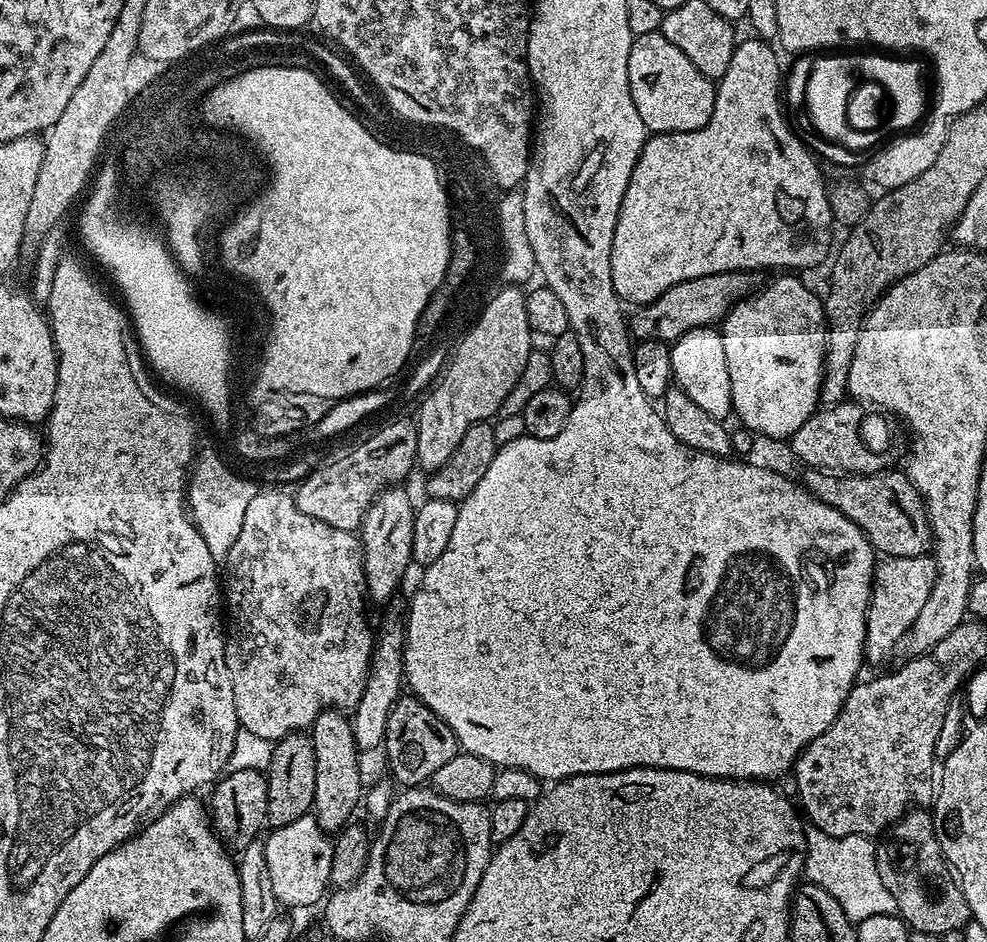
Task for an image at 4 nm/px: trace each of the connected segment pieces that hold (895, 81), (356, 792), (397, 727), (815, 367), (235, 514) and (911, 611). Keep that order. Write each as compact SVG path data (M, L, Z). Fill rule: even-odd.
M873 52L874 54L862 54L860 56L836 56L840 54L822 54L815 60L804 86L804 102L806 104L806 112L810 120L811 126L824 138L844 144L850 150L856 150L860 144L854 138L853 130L846 125L846 102L854 86L859 79L872 80L884 85L886 92L889 94L889 116L886 121L887 129L894 130L893 132L904 132L913 129L921 120L916 116L916 67L921 64L921 61L916 58L906 60L904 58L890 58L888 54Z
M328 708L325 712L320 712L318 718L314 718L310 735L314 746L314 770L316 771L314 774L312 812L324 832L336 834L353 819L352 811L355 808L359 809L362 804L362 784L360 788L360 759L362 759L362 753L354 742L352 721L343 711Z
M401 695L396 705L390 710L390 718L386 722L382 752L388 755L388 768L392 771L391 779L400 786L420 786L431 781L432 776L458 751L456 735L450 726L430 706L426 706L416 696Z
M780 274L773 284L759 289L732 305L718 331L726 349L726 366L732 383L732 410L743 427L772 440L787 441L818 410L824 377L824 355L828 328L824 324L824 302L796 274Z
M203 452L199 453L190 468L186 503L198 534L202 534L202 542L206 542L213 558L222 562L226 554L230 554L230 546L234 546L238 539L242 522L246 519L246 506L250 506L250 498L254 498L258 488L243 480L234 469L228 468L227 462L218 453Z
M931 555L911 556L884 556L876 565L876 571L872 573L872 593L868 603L868 615L865 616L866 638L864 639L864 658L870 665L884 664L892 656L892 651L897 651L900 639L912 628L912 623L922 611L922 605L926 598L930 598L930 590L934 590L936 581L936 561Z

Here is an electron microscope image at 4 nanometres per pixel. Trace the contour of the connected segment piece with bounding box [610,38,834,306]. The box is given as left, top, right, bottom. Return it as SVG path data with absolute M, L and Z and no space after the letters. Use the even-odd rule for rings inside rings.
M759 38L741 39L734 50L734 58L730 58L730 70L716 84L714 98L714 114L702 130L689 132L658 132L649 135L644 141L644 149L634 166L634 174L630 174L630 186L626 186L626 194L622 198L622 206L618 210L618 226L612 239L610 254L610 278L614 282L614 290L625 305L643 306L654 302L670 286L678 286L678 282L686 282L690 278L702 278L706 274L722 274L723 272L746 272L761 270L760 268L780 268L776 270L800 270L796 268L816 268L824 259L829 259L832 248L832 228L834 221L830 202L828 201L829 185L821 165L816 165L808 148L792 133L784 112L780 109L780 60L776 57L777 49L769 41Z

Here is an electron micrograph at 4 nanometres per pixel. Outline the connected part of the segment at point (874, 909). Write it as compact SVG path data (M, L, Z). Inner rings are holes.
M812 825L805 829L804 837L807 842L807 854L804 856L807 881L829 892L852 922L874 917L875 914L890 916L897 913L897 902L878 873L876 844L869 837L832 836Z

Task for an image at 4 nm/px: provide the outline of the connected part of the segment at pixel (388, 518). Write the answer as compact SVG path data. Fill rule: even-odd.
M403 487L385 488L370 506L364 522L358 529L360 544L364 548L364 587L369 601L387 605L400 588L408 567L413 567L412 539L417 505L403 492Z

